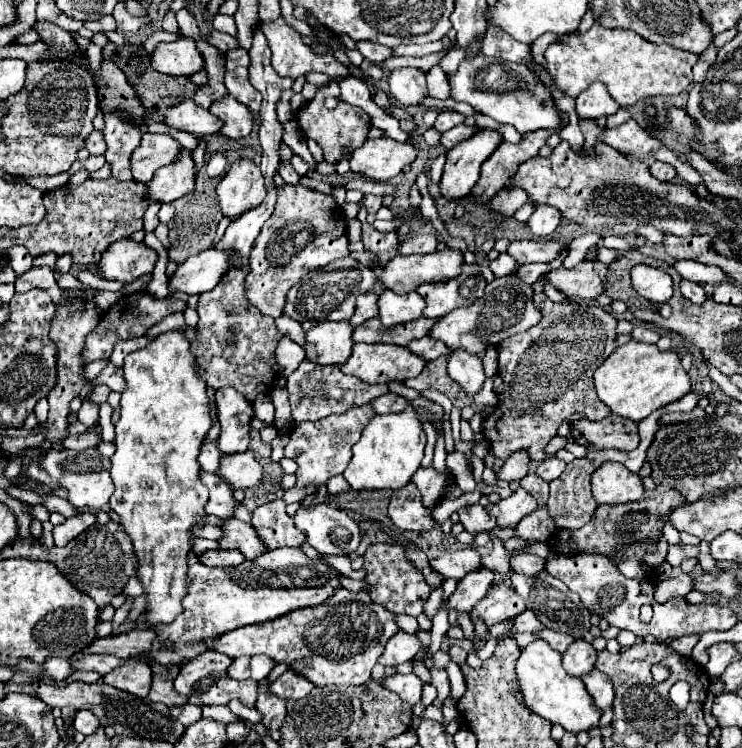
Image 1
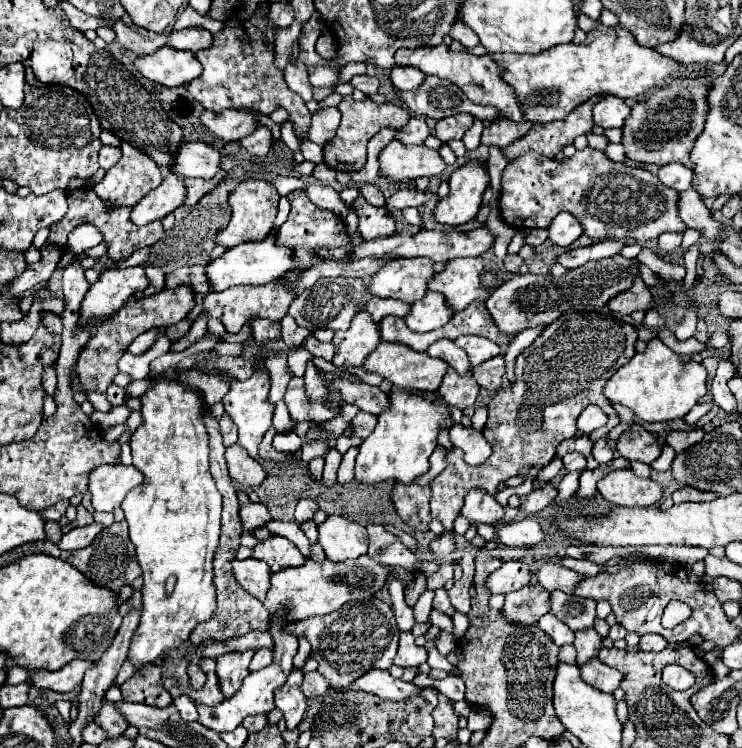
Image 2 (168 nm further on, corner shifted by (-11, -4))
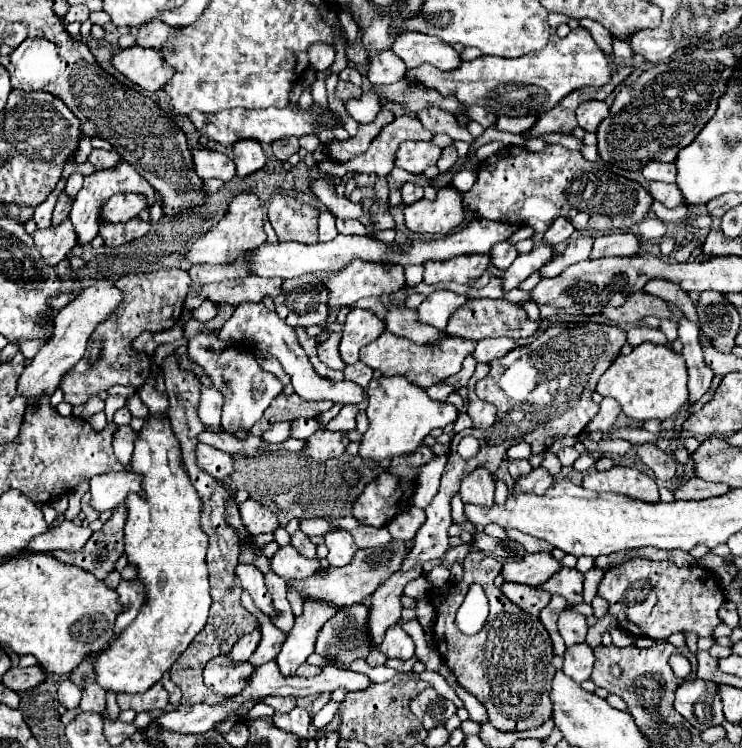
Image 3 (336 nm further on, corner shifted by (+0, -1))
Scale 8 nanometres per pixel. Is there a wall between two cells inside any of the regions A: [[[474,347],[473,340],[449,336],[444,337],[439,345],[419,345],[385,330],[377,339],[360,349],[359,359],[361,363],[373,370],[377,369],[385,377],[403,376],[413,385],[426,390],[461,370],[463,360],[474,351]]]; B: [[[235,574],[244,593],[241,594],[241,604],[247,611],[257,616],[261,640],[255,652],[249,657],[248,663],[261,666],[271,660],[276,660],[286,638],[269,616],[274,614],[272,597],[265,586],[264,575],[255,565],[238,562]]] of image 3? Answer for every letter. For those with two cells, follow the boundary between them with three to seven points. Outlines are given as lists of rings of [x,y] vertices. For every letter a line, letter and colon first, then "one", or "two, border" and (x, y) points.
A: one
B: two, border (244, 592), (255, 605), (268, 616)

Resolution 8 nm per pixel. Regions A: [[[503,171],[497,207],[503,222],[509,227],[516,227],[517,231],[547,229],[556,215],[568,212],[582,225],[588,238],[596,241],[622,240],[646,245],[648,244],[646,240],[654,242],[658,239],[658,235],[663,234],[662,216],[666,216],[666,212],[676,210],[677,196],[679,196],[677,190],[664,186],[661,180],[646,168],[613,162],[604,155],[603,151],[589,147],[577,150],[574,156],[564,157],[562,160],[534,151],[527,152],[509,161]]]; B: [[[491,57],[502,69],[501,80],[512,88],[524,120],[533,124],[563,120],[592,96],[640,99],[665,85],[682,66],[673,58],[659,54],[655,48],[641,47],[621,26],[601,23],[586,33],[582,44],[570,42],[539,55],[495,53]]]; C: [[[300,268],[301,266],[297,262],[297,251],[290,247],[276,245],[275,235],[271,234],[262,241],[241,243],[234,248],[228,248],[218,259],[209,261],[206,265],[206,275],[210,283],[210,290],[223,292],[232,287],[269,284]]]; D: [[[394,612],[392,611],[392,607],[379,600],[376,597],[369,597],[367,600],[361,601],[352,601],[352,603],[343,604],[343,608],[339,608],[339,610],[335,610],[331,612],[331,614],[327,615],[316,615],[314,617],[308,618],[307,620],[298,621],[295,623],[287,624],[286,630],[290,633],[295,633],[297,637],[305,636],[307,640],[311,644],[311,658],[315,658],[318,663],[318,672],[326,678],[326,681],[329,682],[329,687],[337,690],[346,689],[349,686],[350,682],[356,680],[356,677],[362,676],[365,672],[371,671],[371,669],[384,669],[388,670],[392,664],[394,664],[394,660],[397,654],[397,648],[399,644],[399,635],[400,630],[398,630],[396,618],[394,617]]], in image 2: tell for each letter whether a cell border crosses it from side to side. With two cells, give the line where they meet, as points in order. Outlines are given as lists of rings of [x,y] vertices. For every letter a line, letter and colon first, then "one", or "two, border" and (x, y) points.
A: one
B: one
C: one
D: one

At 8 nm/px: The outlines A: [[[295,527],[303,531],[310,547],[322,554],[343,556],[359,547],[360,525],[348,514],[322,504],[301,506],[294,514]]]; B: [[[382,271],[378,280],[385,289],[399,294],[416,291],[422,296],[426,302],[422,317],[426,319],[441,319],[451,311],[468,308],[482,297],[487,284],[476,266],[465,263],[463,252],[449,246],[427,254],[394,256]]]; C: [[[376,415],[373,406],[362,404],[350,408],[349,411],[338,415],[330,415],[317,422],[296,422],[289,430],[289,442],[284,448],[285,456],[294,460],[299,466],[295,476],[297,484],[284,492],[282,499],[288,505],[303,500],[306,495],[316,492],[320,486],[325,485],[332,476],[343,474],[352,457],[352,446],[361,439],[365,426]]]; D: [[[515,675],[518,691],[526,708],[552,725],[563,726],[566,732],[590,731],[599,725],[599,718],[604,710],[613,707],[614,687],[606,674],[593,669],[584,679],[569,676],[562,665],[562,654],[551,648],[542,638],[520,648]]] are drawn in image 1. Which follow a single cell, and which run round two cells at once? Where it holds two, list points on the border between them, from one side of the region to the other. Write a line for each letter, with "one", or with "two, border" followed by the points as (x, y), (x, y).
A: one
B: two, border (465, 263), (455, 278), (444, 282), (425, 282), (416, 291)
C: one
D: two, border (582, 679), (584, 688), (593, 706), (601, 713)

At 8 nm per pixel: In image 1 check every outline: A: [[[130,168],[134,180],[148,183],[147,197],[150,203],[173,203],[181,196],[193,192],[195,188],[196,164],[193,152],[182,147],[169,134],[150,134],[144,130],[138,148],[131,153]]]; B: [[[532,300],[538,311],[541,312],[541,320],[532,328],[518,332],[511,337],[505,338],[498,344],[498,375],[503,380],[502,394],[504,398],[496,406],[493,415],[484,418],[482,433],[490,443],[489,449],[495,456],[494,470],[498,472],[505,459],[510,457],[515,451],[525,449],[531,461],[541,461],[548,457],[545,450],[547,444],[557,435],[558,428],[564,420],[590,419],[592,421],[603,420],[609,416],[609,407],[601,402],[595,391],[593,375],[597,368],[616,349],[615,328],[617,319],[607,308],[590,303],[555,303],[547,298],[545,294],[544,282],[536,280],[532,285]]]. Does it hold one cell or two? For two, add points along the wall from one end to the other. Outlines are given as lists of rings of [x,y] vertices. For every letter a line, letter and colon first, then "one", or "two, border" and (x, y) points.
A: two, border (182, 147), (177, 151), (175, 158), (170, 163), (162, 166), (149, 182)
B: one

